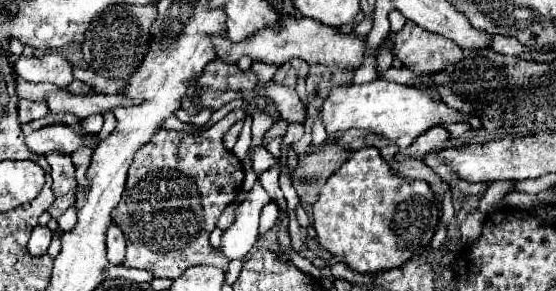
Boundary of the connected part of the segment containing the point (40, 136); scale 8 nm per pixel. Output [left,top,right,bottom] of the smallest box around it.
[26,125,98,155]

